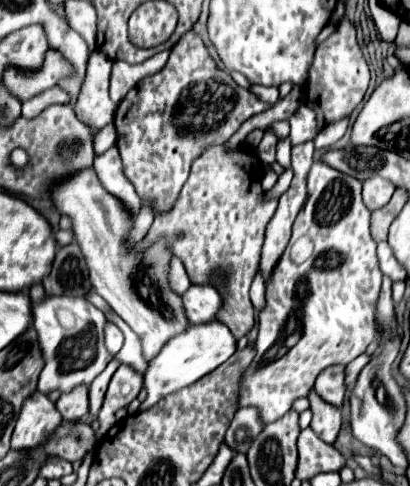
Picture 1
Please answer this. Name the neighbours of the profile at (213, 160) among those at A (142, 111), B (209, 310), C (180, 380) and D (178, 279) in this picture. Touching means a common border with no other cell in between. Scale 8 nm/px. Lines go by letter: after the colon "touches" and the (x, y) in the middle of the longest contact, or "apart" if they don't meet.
A: touches (187, 176)
B: touches (221, 307)
C: touches (228, 326)
D: touches (185, 268)

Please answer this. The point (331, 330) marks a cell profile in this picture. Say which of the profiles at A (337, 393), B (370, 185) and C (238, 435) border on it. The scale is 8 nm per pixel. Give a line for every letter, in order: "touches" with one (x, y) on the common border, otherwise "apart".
A: touches (326, 367)
B: touches (362, 199)
C: touches (256, 410)

